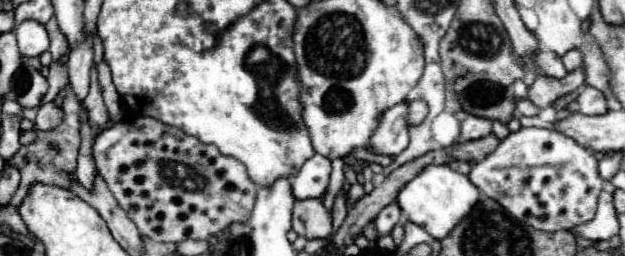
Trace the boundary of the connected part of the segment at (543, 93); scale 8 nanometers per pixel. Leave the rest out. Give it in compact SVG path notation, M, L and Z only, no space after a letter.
M579 67L575 71L571 71L567 77L563 79L553 79L553 77L537 77L535 83L529 87L529 99L533 105L537 107L549 107L555 99L577 91L585 85L585 69Z

